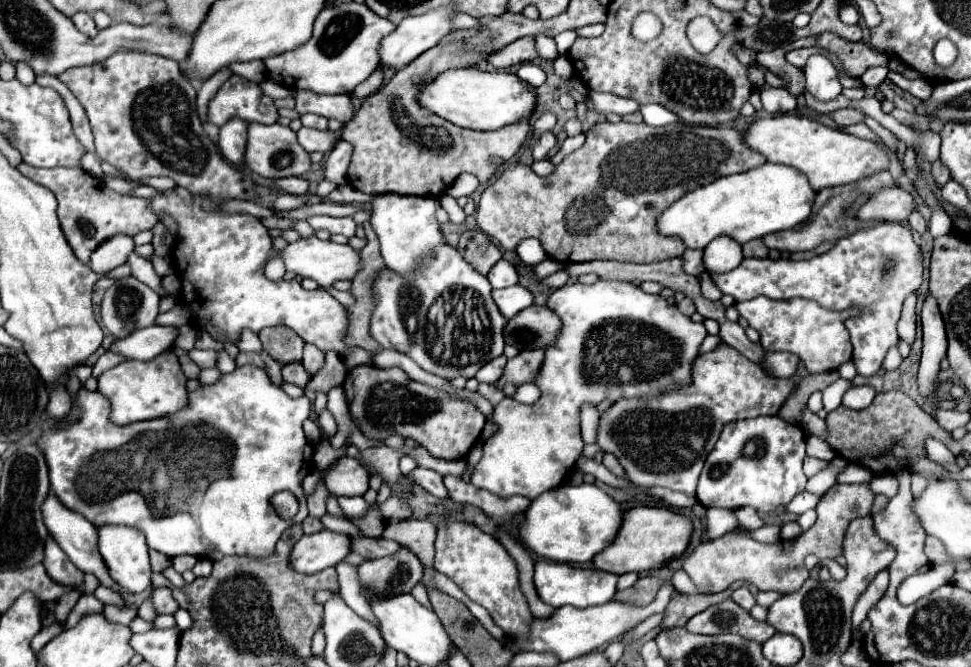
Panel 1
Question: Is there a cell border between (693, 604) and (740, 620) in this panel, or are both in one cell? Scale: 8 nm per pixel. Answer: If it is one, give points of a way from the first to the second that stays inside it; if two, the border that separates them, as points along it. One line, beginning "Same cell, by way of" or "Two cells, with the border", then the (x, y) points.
Two cells, with the border (685, 627), (686, 623), (694, 615), (731, 598)

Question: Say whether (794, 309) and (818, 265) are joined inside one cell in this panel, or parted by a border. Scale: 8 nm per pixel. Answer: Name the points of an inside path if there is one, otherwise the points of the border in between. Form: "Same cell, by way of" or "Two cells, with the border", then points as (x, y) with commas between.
Two cells, with the border (736, 302), (759, 296), (775, 300), (802, 298), (815, 301), (824, 309), (843, 312)

